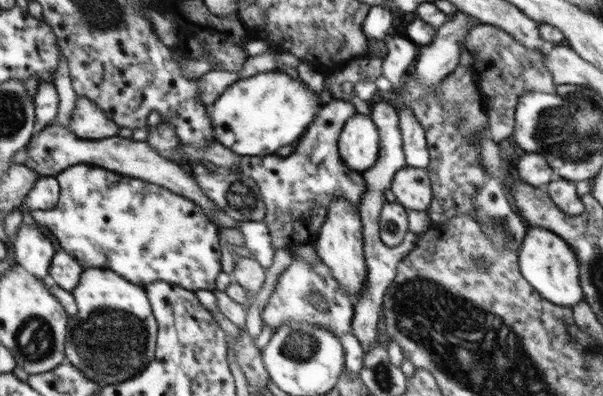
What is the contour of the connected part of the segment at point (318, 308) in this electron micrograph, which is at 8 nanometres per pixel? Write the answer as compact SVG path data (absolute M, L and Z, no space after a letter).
M294 258L286 271L280 275L274 293L261 313L263 326L268 325L273 332L290 321L316 323L330 329L342 343L345 354L345 368L350 379L358 379L364 355L360 341L353 335L352 317L354 304L350 302L347 292L332 278L329 268L318 258L316 265Z

